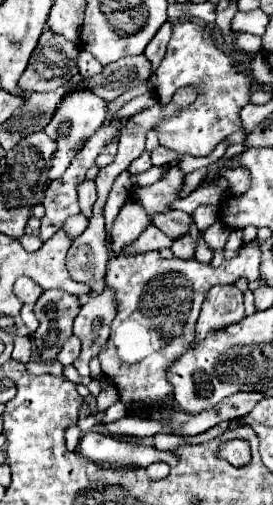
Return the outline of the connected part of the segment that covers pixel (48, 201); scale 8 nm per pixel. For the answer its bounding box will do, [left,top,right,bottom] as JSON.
[39,120,121,240]

